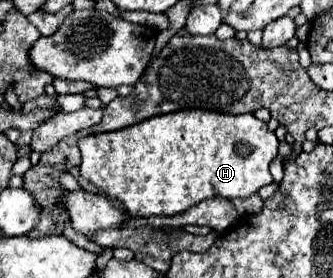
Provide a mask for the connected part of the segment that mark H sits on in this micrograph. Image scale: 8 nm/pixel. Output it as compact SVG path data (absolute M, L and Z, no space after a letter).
M177 111L177 113L167 113L167 115L157 115L151 117L143 123L135 123L131 127L125 127L121 131L111 131L111 133L101 133L101 135L89 135L85 139L79 141L79 149L81 149L81 177L85 177L89 183L93 183L99 191L103 191L107 197L113 197L117 201L123 203L125 211L129 217L151 217L151 215L179 215L185 213L187 209L195 207L197 203L211 199L211 197L225 197L225 199L247 199L253 193L257 193L261 187L273 183L273 177L269 173L269 165L271 161L277 157L277 137L273 131L267 129L267 123L255 119L253 115L221 115L221 113L213 113L213 111Z

